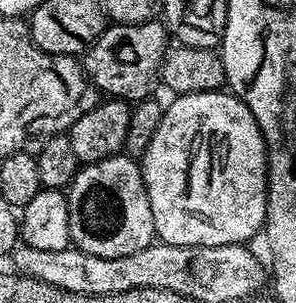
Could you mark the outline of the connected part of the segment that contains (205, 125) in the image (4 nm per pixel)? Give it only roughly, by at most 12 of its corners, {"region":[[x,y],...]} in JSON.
{"region":[[223,89],[175,95],[141,160],[158,242],[250,244],[267,146]]}

